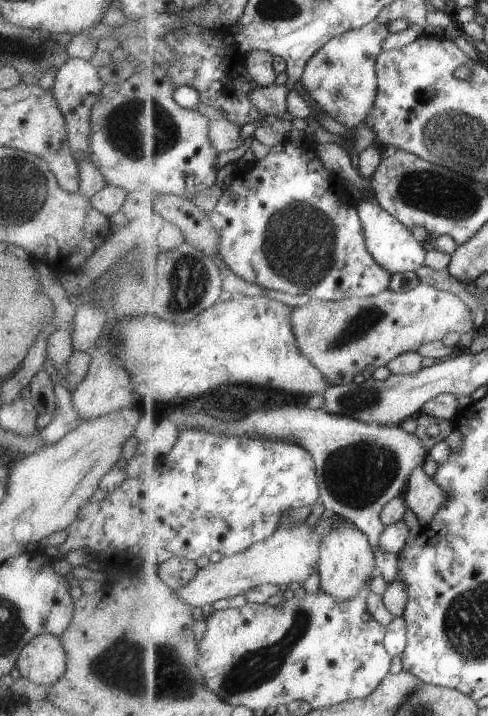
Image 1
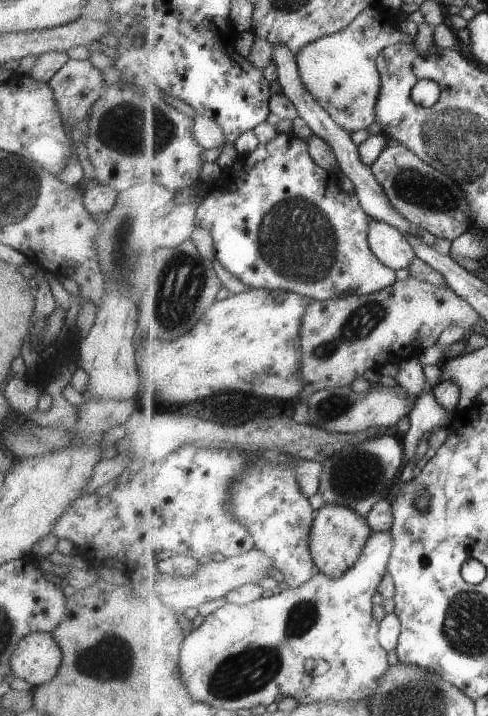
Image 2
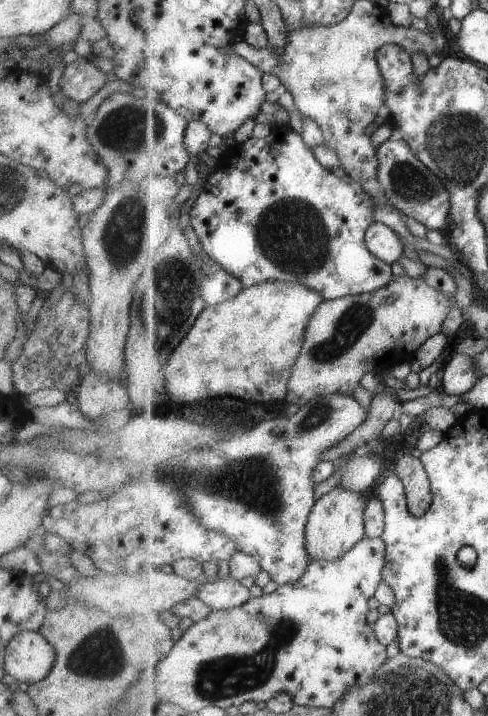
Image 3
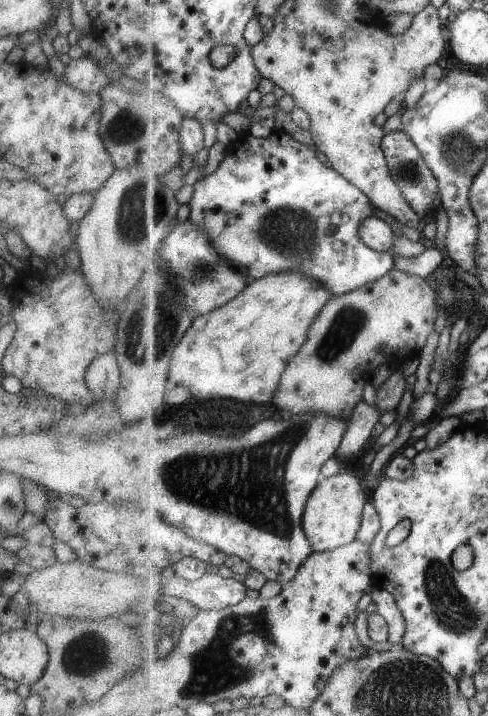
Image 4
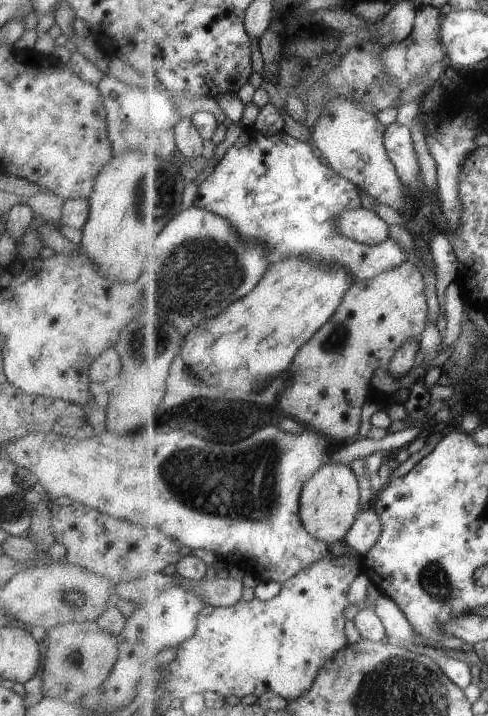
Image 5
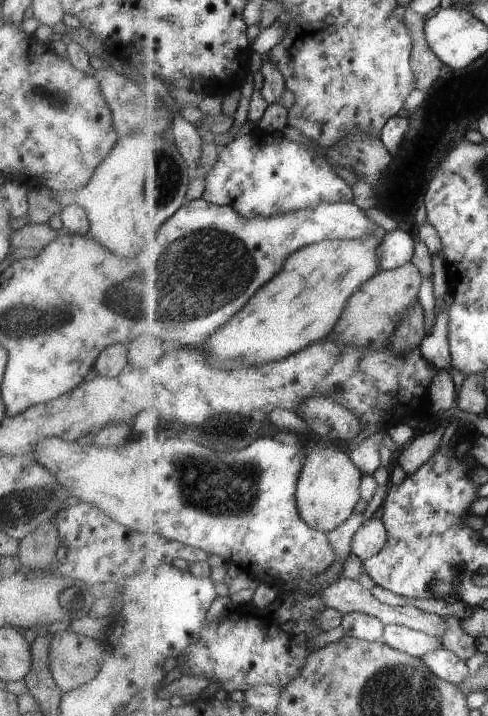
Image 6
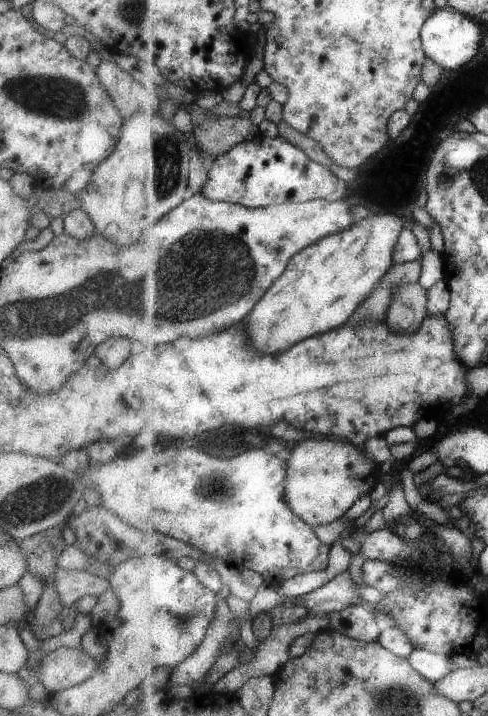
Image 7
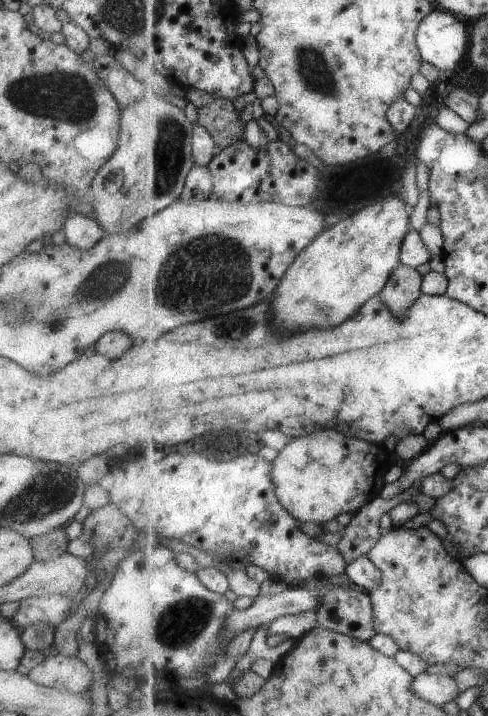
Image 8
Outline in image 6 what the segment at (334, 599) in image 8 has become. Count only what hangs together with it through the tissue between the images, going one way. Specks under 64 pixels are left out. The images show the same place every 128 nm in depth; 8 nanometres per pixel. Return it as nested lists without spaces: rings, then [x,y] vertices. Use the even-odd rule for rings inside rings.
[[[357,611],[345,613],[340,625],[345,631],[345,636],[371,642],[381,641],[386,627],[376,616]]]

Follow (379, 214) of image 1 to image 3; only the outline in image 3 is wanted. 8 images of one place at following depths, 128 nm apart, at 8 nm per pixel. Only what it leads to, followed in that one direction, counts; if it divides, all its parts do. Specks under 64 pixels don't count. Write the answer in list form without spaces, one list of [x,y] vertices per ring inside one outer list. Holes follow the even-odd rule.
[[[374,221],[365,232],[365,241],[369,250],[377,258],[384,260],[387,264],[395,264],[403,256],[403,241],[400,236],[386,224]]]

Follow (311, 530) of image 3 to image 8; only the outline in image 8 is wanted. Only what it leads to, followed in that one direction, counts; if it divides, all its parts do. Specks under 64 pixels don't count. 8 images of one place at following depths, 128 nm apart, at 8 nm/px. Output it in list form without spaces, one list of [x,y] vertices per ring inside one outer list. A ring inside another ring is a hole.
[[[321,429],[321,432],[299,436],[285,446],[285,450],[273,462],[273,484],[276,485],[281,504],[297,520],[301,523],[315,522],[324,526],[341,514],[360,511],[365,504],[380,496],[386,485],[385,474],[389,472],[392,464],[391,452],[385,446],[376,445],[361,438],[351,438],[335,430]]]

